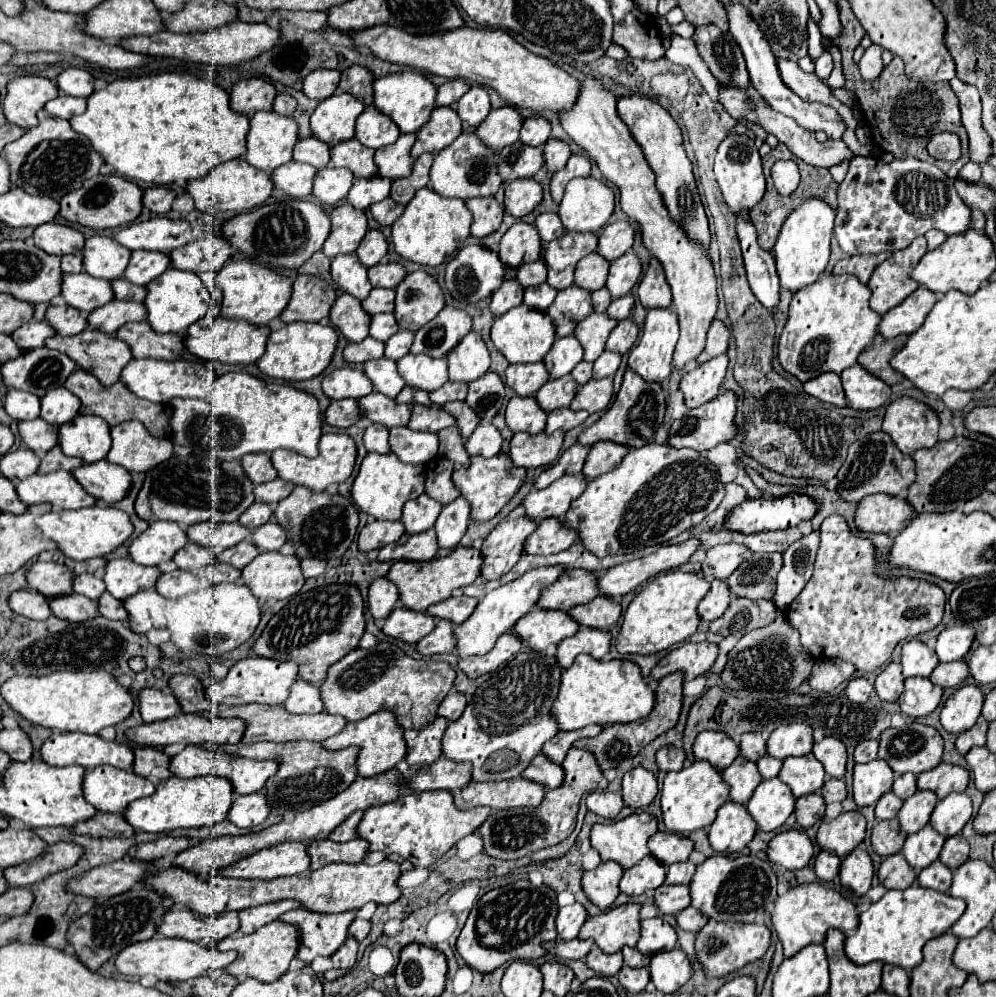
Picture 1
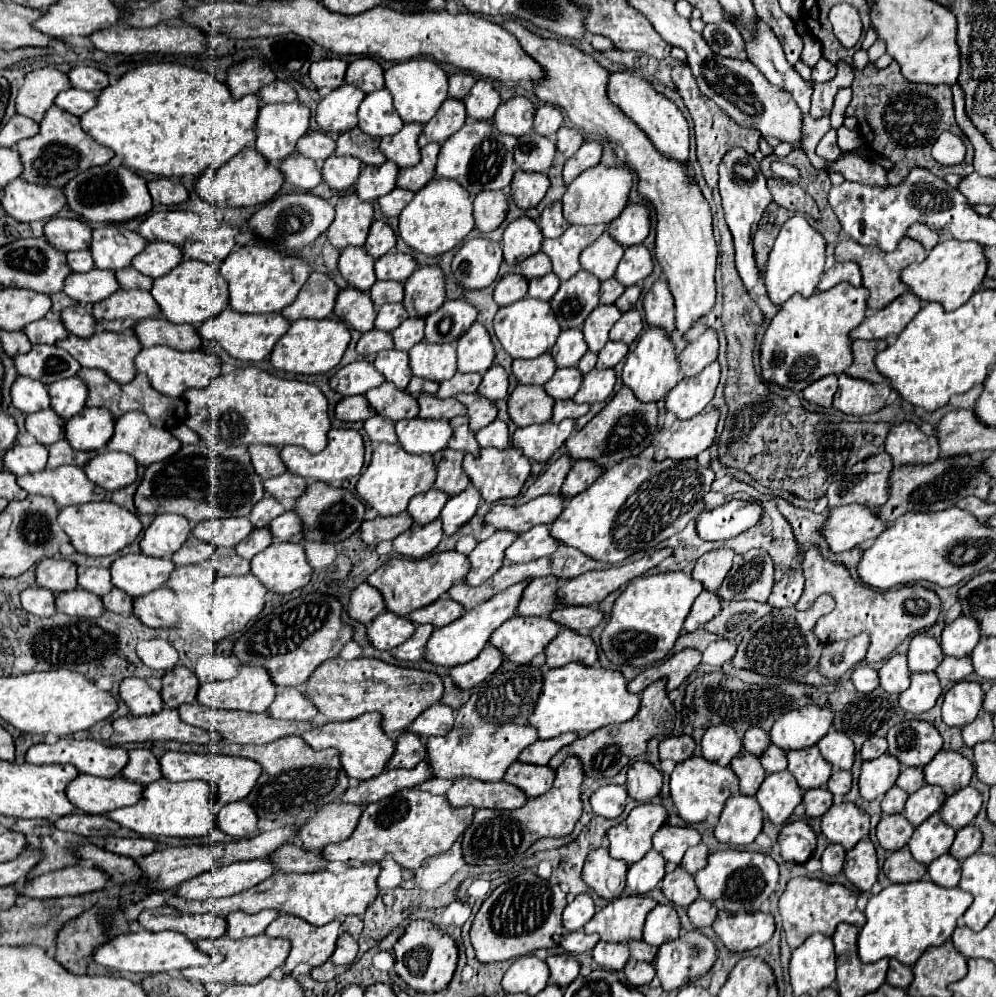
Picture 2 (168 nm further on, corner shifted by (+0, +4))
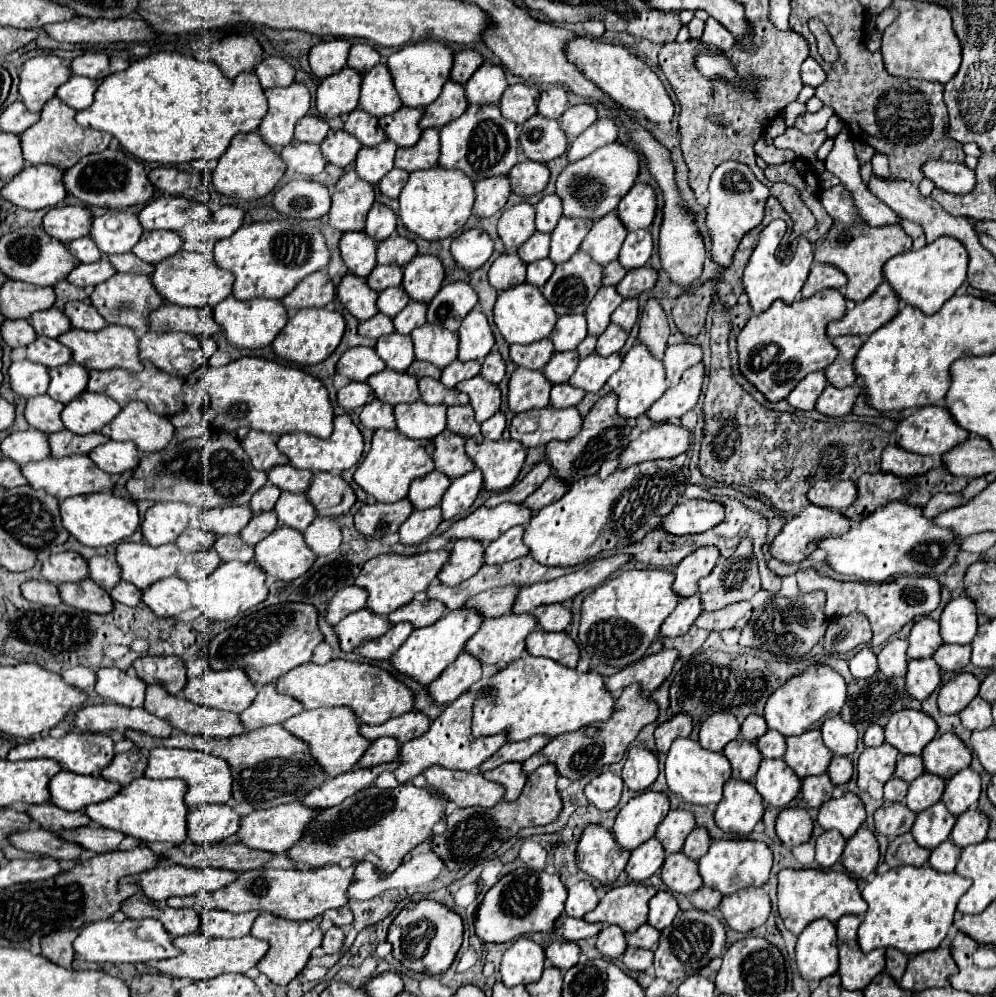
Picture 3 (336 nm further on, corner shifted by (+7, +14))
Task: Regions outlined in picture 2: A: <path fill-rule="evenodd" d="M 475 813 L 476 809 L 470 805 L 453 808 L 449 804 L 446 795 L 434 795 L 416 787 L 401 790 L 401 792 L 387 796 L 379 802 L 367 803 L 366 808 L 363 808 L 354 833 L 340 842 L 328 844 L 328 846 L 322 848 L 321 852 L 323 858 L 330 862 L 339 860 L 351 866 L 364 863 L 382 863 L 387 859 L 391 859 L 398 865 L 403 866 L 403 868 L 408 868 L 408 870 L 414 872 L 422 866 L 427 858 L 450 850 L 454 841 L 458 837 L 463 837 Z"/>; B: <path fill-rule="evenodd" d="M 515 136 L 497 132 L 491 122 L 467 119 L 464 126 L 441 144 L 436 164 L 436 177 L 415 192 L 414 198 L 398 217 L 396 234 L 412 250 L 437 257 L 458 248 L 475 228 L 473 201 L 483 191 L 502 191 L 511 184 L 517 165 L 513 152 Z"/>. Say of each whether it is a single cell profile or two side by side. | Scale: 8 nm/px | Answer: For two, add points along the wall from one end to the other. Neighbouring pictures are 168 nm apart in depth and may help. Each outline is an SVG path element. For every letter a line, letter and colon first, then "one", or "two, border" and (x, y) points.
A: one
B: two, border (436, 176), (457, 181), (472, 197)

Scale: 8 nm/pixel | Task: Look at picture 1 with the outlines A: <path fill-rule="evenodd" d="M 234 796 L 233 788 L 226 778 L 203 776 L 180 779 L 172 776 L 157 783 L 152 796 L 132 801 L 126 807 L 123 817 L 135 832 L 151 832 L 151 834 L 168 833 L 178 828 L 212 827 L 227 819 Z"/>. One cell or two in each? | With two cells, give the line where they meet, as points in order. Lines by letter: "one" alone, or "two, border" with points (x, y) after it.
A: one

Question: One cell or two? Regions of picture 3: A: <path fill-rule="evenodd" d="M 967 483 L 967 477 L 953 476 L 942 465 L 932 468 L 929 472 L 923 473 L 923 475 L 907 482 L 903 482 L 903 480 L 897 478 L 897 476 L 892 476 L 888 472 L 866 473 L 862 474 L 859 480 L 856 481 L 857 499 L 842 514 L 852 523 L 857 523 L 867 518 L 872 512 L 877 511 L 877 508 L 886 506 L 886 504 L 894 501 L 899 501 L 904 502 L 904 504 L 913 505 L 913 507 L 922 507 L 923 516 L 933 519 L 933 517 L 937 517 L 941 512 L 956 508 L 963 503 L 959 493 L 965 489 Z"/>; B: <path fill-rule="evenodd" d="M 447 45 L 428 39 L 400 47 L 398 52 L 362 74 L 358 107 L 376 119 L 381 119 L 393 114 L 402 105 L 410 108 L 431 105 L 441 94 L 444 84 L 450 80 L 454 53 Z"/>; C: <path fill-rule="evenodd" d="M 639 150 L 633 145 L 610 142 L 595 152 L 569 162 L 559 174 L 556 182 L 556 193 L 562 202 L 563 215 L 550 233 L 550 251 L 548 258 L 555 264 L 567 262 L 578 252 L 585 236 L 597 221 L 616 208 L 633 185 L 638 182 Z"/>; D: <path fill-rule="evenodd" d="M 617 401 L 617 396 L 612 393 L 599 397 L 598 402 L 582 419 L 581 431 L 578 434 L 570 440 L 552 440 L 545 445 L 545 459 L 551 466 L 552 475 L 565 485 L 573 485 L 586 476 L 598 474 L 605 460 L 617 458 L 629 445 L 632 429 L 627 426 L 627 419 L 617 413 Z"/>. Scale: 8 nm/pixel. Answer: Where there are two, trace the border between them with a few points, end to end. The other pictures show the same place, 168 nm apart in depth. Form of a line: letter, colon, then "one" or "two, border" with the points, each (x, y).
A: two, border (958, 494), (947, 492), (935, 493), (922, 507)
B: two, border (385, 60), (395, 91), (402, 104)
C: two, border (564, 216), (588, 217), (593, 221)
D: one

